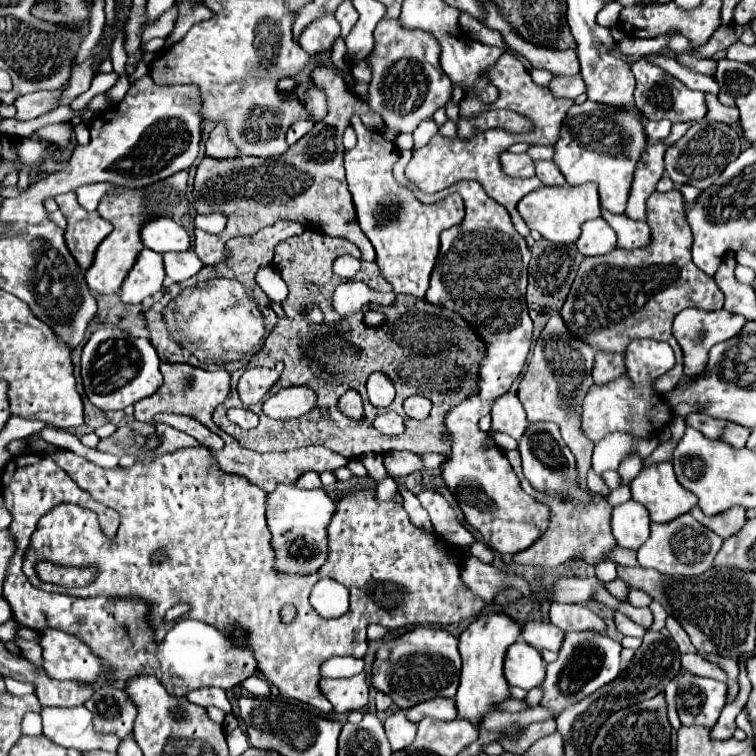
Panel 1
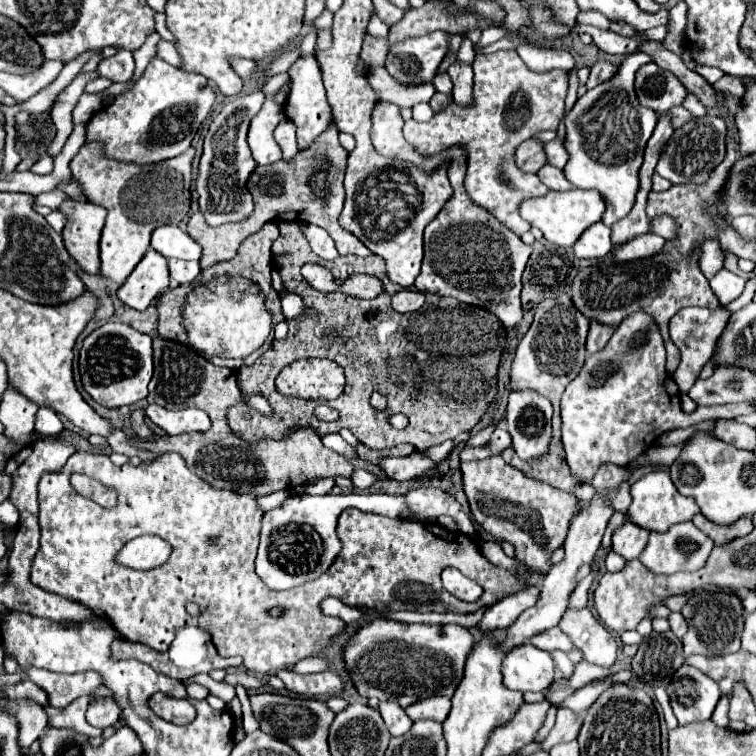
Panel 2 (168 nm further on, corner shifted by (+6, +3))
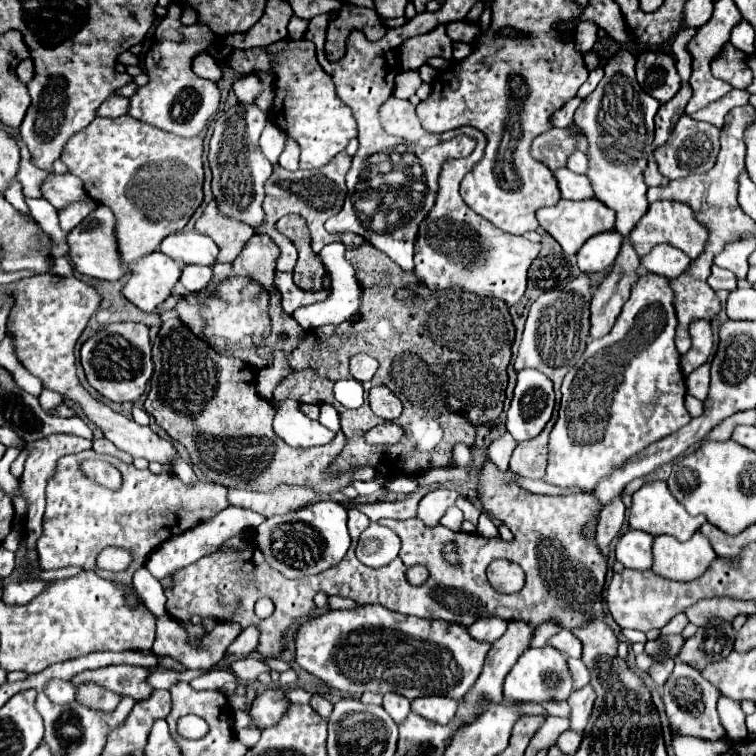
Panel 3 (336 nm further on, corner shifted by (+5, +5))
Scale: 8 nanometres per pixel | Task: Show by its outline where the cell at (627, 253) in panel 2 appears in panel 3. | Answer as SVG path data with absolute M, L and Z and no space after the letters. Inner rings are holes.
M658 244L646 256L640 258L640 268L668 278L680 276L688 268L688 264L690 258L670 244Z

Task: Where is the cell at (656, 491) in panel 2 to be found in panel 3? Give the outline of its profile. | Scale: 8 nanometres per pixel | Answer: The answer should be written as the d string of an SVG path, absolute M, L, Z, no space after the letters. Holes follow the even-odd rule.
M662 480L648 482L632 494L630 528L634 528L634 530L642 530L642 532L648 532L652 536L668 534L668 536L674 536L678 540L688 540L702 526L702 522L706 522L706 518L702 514L700 516L690 516L682 508L682 504L678 504L678 500L670 494L666 482L662 482Z

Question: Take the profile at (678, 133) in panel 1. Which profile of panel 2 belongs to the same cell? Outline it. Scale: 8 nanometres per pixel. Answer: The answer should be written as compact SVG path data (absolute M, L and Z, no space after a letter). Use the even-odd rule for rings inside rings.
M691 92L687 94L687 98L685 98L683 106L685 106L689 112L693 110L693 112L695 112L695 116L703 116L703 114L705 114L705 106L703 106L703 104L699 102L699 98L697 98L695 94L691 94Z

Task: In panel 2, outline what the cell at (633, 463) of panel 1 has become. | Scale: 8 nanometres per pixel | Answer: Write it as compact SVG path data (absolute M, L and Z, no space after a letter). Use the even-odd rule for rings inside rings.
M637 312L637 314L629 314L629 318L625 318L615 328L611 340L603 350L587 356L585 366L567 384L561 396L561 424L563 424L561 442L565 450L565 460L569 462L569 470L573 470L573 476L585 484L591 483L601 464L614 463L619 466L629 464L639 454L643 454L649 446L653 446L653 442L661 434L669 430L689 428L709 418L739 418L751 412L753 406L743 402L743 404L727 404L727 406L711 406L711 408L699 406L695 412L685 414L681 410L679 388L665 370L665 346L663 346L659 326L651 314Z

